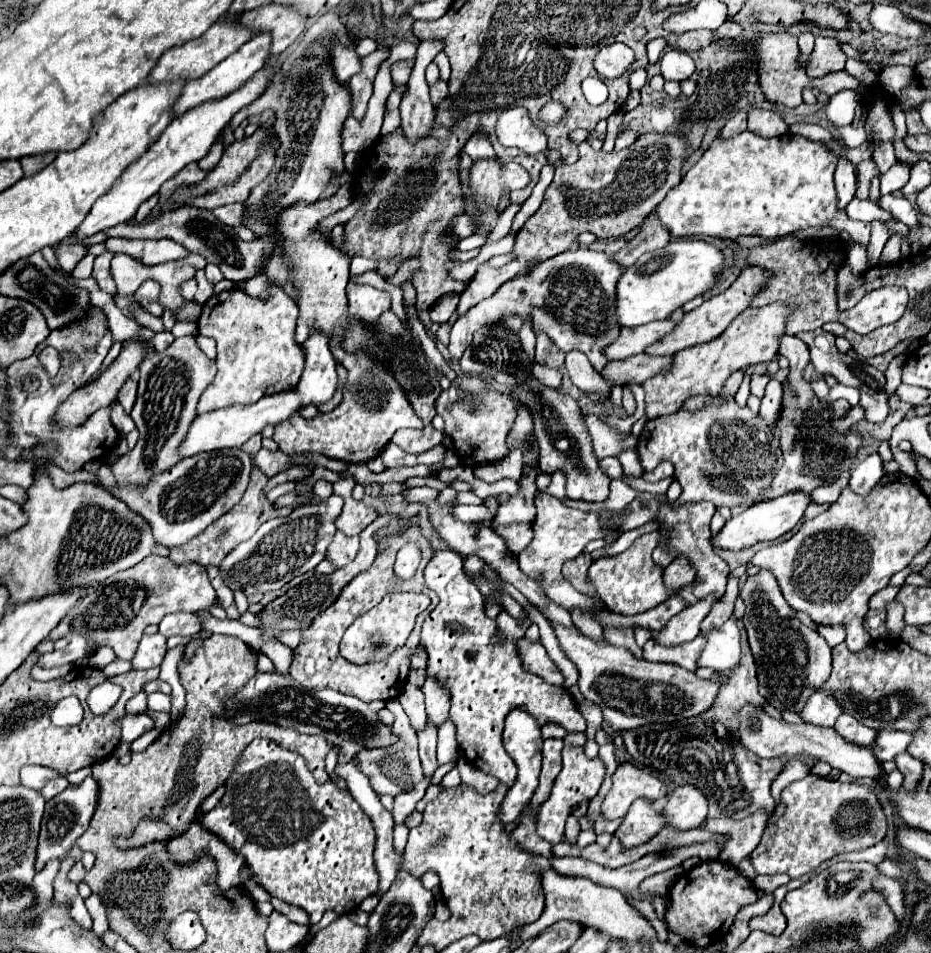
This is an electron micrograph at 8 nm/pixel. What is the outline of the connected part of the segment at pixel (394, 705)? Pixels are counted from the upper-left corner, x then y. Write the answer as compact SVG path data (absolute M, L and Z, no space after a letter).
M398 698L385 701L385 707L395 714L395 720L392 725L393 732L396 732L400 738L396 742L396 746L384 746L384 748L372 748L372 750L362 750L358 754L362 772L370 778L372 788L376 790L376 794L390 794L390 796L398 796L402 792L412 790L418 782L424 780L422 774L422 764L418 758L418 736L411 727L409 718L407 717Z

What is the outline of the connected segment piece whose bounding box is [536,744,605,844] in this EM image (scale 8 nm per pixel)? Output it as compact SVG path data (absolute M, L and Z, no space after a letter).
M566 744L562 748L562 770L558 774L554 786L552 786L552 794L546 802L540 804L538 814L536 814L536 834L550 842L550 844L558 844L562 842L564 836L564 824L566 818L570 816L572 808L584 800L592 800L602 784L605 775L605 765L600 758L586 758L584 754L584 746L570 746Z

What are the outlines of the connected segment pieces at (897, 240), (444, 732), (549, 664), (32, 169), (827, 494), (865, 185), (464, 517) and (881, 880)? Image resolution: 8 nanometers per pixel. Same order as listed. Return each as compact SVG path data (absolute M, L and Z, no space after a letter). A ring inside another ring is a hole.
M892 234L882 250L882 262L890 264L890 262L898 262L900 260L900 246L902 246L902 238L898 234Z
M446 720L438 730L438 764L448 764L458 760L458 744L456 734L450 720Z
M520 638L518 646L522 646L522 662L526 666L526 670L530 670L532 674L538 674L540 678L544 678L548 684L554 686L564 686L564 676L558 670L558 666L550 660L544 644L538 642L530 642L528 638Z
M50 152L50 154L38 154L38 156L24 156L24 158L20 158L20 164L22 164L24 176L36 174L36 172L42 170L44 166L48 166L54 158L56 158L54 152Z
M842 472L838 482L832 482L830 486L820 486L818 490L814 490L810 496L816 504L834 504L838 500L838 496L842 494L842 490L846 488L850 478L850 472Z
M870 160L870 162L860 162L858 164L858 182L855 196L860 200L866 200L868 198L868 188L870 188L870 180L874 176L878 176L878 168L876 164Z
M460 506L460 508L454 508L454 518L456 520L462 520L462 522L472 522L472 520L488 520L494 518L494 512L488 512L488 510L482 510L482 506Z
M884 875L879 876L873 881L874 888L876 888L876 890L878 890L886 898L896 920L899 923L902 923L906 916L906 908L903 903L903 888L900 888L902 885L897 880L888 879L893 878L889 878Z

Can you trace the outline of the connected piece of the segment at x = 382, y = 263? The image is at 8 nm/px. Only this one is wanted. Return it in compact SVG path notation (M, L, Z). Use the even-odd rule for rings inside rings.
M378 260L378 270L376 270L376 272L378 272L380 276L388 278L388 276L396 274L398 266L400 266L400 262L398 262L398 260Z

